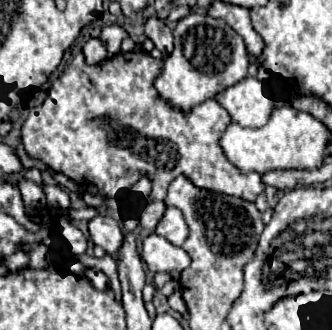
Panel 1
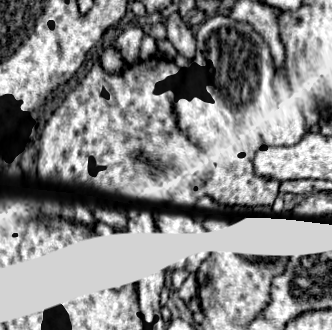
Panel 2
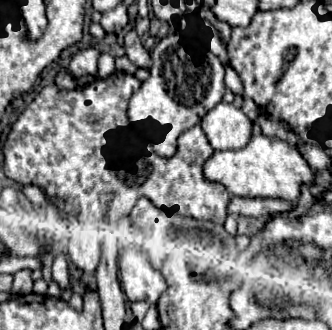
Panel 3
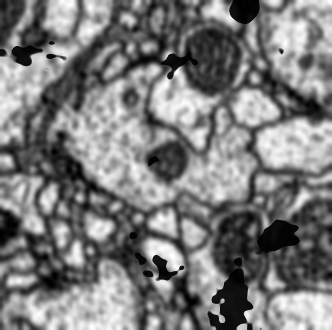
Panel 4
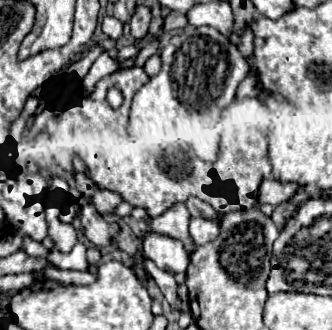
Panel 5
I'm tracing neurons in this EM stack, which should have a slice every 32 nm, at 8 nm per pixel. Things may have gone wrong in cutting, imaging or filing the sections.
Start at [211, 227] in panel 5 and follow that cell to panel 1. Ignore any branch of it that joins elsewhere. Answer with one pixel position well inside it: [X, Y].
[173, 227]

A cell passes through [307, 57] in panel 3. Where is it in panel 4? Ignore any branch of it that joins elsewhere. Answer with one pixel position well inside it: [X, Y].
[329, 48]

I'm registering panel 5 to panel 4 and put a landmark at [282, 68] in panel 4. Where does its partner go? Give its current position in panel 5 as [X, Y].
[278, 76]

